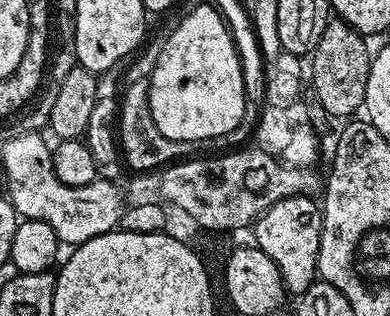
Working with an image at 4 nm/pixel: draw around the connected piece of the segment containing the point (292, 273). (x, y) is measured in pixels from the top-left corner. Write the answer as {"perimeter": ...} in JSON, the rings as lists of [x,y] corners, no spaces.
{"perimeter":[[[295,195],[286,197],[266,213],[256,218],[254,224],[255,246],[259,247],[274,265],[278,265],[278,273],[282,273],[285,292],[289,296],[299,297],[310,289],[312,283],[318,279],[316,266],[318,265],[318,249],[322,241],[322,207],[311,195]]]}

